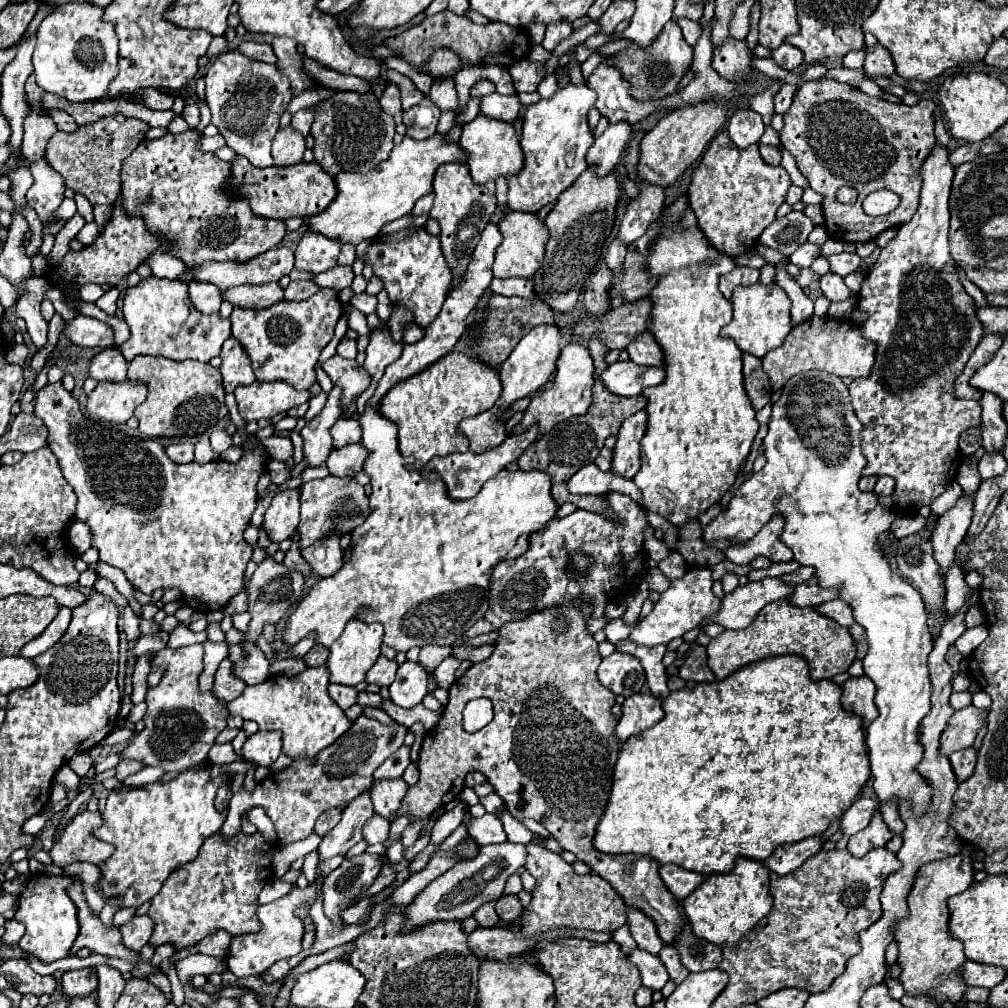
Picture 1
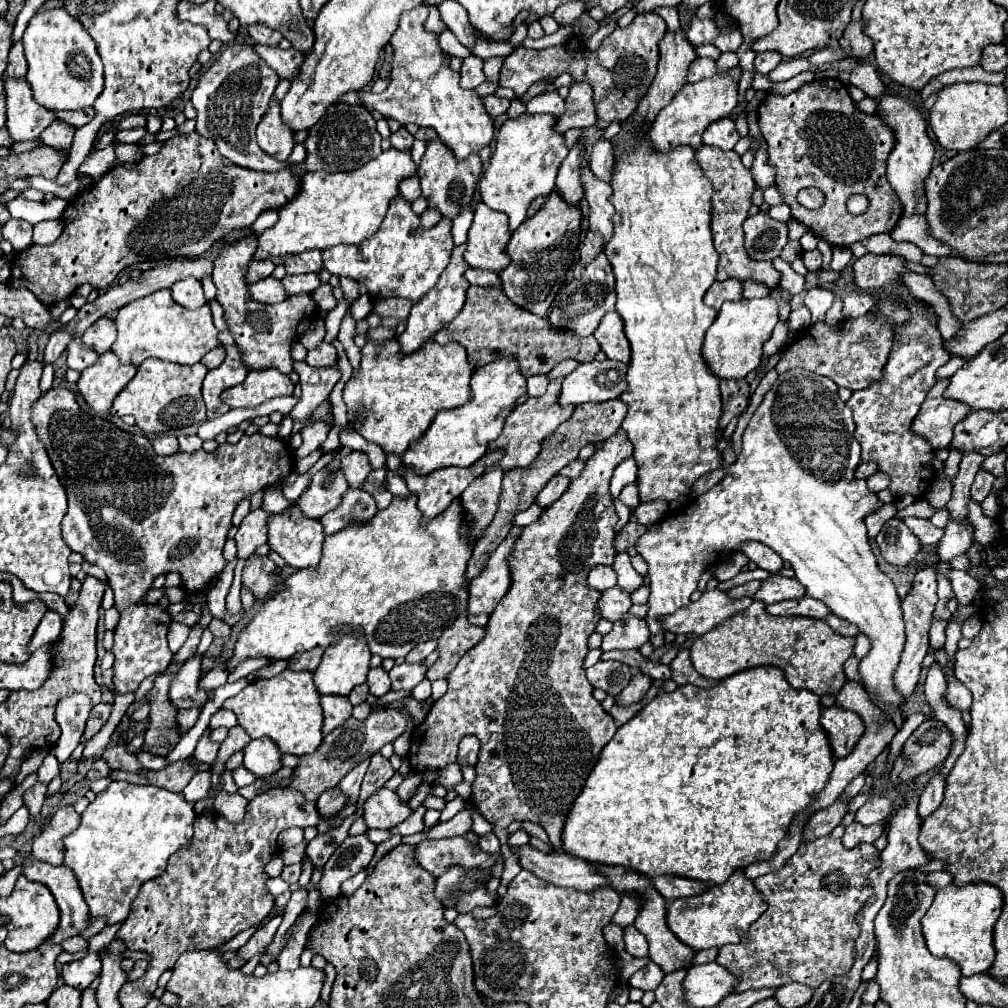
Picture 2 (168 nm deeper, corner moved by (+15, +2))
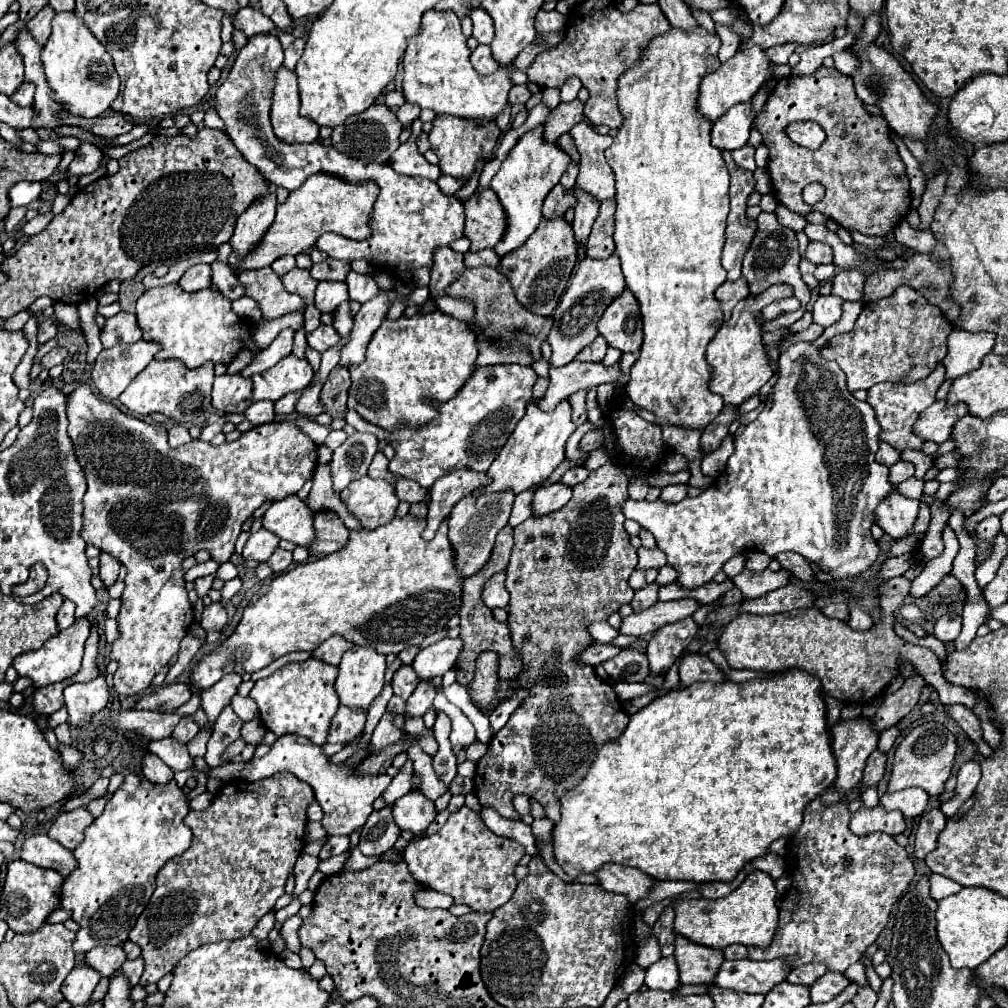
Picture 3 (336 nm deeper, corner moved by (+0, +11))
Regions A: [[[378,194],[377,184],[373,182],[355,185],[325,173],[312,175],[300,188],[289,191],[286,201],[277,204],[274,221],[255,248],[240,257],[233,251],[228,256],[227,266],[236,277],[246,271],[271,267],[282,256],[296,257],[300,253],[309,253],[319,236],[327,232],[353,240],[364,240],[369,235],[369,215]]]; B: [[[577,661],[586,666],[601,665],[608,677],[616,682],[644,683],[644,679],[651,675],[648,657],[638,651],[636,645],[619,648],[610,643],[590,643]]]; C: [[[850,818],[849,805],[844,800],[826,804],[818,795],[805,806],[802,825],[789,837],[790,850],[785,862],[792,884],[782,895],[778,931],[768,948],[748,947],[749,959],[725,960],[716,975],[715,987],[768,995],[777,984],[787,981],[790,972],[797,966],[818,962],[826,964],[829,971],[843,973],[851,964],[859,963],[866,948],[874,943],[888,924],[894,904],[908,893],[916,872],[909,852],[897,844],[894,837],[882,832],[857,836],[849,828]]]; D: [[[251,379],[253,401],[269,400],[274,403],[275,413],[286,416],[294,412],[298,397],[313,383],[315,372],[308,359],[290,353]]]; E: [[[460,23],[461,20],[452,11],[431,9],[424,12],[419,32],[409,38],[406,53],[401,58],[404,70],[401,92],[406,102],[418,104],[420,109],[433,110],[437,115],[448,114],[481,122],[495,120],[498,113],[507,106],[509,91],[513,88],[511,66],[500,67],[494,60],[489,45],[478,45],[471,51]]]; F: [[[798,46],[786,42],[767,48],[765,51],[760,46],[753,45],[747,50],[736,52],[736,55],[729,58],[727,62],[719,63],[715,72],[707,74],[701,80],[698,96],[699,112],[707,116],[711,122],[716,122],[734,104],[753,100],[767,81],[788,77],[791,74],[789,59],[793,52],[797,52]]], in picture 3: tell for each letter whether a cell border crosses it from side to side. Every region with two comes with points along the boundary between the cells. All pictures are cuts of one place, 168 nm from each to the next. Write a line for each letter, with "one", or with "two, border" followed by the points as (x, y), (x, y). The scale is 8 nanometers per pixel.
A: one
B: two, border (623, 648), (606, 659), (601, 665)
C: two, border (749, 958), (785, 959), (794, 954), (796, 958), (792, 963), (793, 967)
D: two, border (303, 390), (294, 390), (274, 403)
E: two, border (471, 51), (469, 61), (480, 73), (488, 74), (500, 68)
F: two, border (766, 51), (765, 53), (769, 59), (775, 64), (788, 65)

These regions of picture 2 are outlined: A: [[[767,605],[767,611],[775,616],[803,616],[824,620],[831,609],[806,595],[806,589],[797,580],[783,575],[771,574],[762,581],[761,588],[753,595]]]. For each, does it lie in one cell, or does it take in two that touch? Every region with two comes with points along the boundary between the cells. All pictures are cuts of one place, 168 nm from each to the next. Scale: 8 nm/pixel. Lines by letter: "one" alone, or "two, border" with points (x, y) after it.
A: two, border (805, 593), (799, 598), (790, 598), (767, 605)

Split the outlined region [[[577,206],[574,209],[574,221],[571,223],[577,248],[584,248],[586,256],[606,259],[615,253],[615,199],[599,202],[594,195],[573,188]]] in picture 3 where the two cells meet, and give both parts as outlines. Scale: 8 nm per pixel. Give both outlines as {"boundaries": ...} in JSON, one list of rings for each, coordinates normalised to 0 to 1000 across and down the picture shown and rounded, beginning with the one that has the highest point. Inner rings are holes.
{"boundaries":[[[[568,187],[572,204],[569,207],[569,219],[566,221],[568,235],[572,246],[579,246],[583,234],[594,211],[594,198],[589,193],[576,189],[575,187]]],[[[610,197],[594,200],[594,211],[589,219],[583,239],[580,243],[580,251],[584,256],[601,257],[610,251]]]]}

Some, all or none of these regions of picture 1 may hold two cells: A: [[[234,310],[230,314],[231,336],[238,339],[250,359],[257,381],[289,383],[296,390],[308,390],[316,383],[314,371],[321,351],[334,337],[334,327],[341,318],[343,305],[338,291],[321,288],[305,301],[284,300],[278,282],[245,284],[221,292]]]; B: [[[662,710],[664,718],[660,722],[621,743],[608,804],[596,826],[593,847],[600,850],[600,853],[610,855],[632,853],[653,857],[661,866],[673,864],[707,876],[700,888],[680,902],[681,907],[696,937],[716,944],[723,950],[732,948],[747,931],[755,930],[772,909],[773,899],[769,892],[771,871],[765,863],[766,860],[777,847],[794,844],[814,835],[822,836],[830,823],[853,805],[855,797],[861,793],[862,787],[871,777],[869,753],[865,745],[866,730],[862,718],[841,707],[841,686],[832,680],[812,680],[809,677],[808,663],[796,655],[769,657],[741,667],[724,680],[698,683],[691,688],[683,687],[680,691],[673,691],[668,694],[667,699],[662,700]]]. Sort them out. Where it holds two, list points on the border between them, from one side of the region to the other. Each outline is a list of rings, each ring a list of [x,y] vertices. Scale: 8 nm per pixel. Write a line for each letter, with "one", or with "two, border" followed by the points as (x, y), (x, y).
A: two, border (283, 300), (263, 308), (234, 307)
B: two, border (764, 862), (741, 856), (734, 861), (734, 867), (729, 872), (713, 873), (707, 876)

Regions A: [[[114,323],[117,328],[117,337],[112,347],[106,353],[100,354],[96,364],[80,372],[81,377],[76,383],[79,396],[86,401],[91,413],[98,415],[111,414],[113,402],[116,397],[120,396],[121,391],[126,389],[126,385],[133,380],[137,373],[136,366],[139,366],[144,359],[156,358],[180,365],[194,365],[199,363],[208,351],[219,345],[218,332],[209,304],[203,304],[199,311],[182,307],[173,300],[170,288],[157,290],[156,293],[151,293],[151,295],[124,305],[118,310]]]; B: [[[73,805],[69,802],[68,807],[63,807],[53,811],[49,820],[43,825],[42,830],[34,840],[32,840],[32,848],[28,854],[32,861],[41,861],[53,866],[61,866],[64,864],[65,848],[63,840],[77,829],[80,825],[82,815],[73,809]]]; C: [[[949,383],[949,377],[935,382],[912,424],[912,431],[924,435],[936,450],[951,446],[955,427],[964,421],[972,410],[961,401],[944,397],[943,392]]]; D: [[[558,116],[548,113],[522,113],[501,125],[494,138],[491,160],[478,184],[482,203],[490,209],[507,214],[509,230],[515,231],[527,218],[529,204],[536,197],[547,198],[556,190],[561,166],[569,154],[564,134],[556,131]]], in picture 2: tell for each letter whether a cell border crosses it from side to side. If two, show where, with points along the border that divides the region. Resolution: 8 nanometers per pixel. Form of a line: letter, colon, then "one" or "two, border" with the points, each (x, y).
A: two, border (110, 349), (120, 362), (124, 364), (130, 363), (135, 366)
B: one
C: one
D: one

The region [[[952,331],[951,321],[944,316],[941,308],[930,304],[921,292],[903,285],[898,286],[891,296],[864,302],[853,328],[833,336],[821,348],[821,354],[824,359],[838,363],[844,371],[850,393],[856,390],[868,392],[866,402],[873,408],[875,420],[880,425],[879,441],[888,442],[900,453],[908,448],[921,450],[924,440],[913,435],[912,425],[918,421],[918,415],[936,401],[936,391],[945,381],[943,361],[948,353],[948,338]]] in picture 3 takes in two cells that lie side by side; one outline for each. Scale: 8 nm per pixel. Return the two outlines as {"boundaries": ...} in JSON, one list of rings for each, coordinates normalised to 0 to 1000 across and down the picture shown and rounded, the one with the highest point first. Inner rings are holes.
{"boundaries":[[[[896,283],[884,294],[857,300],[846,325],[826,333],[814,345],[814,351],[817,356],[831,360],[837,368],[843,390],[860,388],[873,380],[907,380],[936,360],[944,328],[943,318],[934,306],[923,302],[914,290]]],[[[933,360],[924,371],[910,379],[873,380],[860,387],[859,399],[866,405],[868,417],[873,422],[872,438],[881,438],[893,449],[901,444],[914,446],[917,437],[906,432],[905,422],[911,418],[911,412],[929,398],[929,388],[937,378],[938,365],[936,360]]]]}

